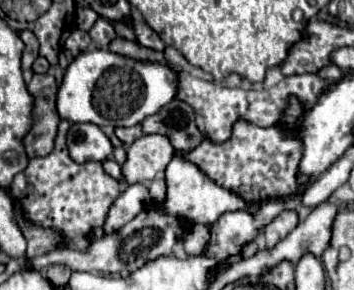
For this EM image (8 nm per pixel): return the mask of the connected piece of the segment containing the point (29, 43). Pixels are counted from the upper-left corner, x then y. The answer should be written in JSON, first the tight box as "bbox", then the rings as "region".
{"bbox":[19,31,39,71],"region":[[[21,31],[19,35],[21,35],[23,43],[25,43],[25,51],[23,51],[21,65],[23,65],[25,71],[31,71],[33,61],[39,57],[39,41],[37,41],[37,37],[31,31]]]}

